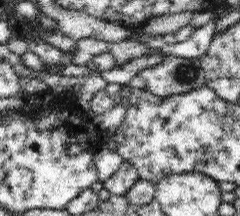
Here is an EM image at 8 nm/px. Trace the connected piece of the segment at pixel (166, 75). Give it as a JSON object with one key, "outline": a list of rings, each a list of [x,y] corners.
{"outline":[[[174,56],[167,57],[159,66],[141,70],[127,83],[129,89],[137,87],[159,97],[190,92],[205,85],[200,60]]]}

